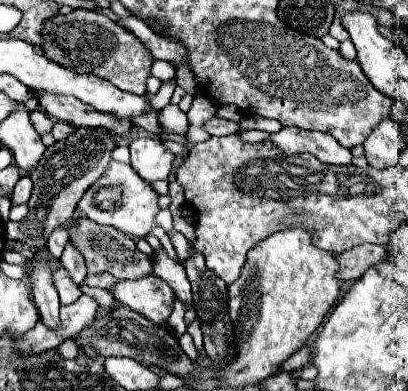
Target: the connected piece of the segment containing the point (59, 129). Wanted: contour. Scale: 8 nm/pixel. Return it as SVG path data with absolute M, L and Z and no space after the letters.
M58 121L58 123L54 123L52 135L54 135L54 139L58 141L58 139L66 139L66 135L72 135L72 131L76 131L74 125L70 125L70 123L66 123L66 121Z

